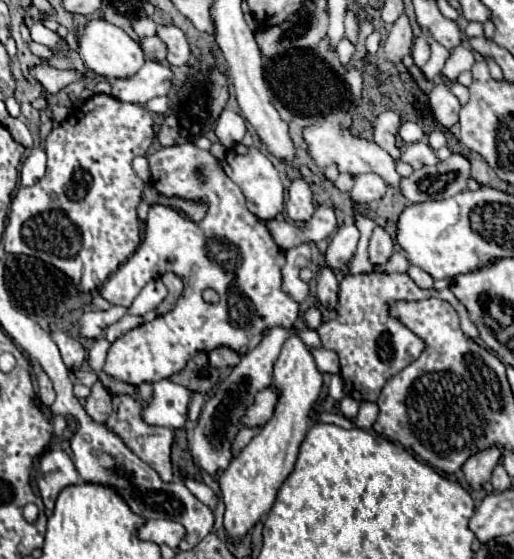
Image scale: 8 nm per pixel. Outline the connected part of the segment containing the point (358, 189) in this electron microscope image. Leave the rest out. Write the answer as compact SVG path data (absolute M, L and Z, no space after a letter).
M360 174L354 188L350 190L350 196L354 202L372 202L376 198L382 198L384 192L386 182L378 174Z

